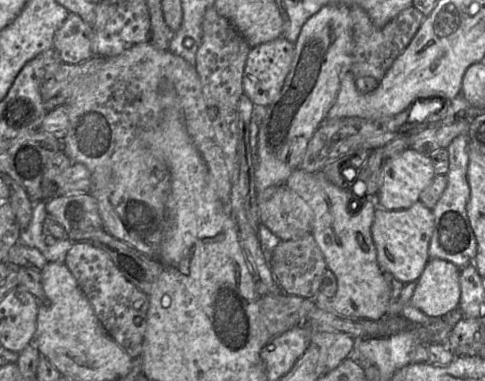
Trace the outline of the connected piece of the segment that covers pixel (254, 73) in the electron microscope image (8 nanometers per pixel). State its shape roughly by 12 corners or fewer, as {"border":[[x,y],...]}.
{"border":[[285,37],[251,47],[244,93],[269,106],[294,58]]}

